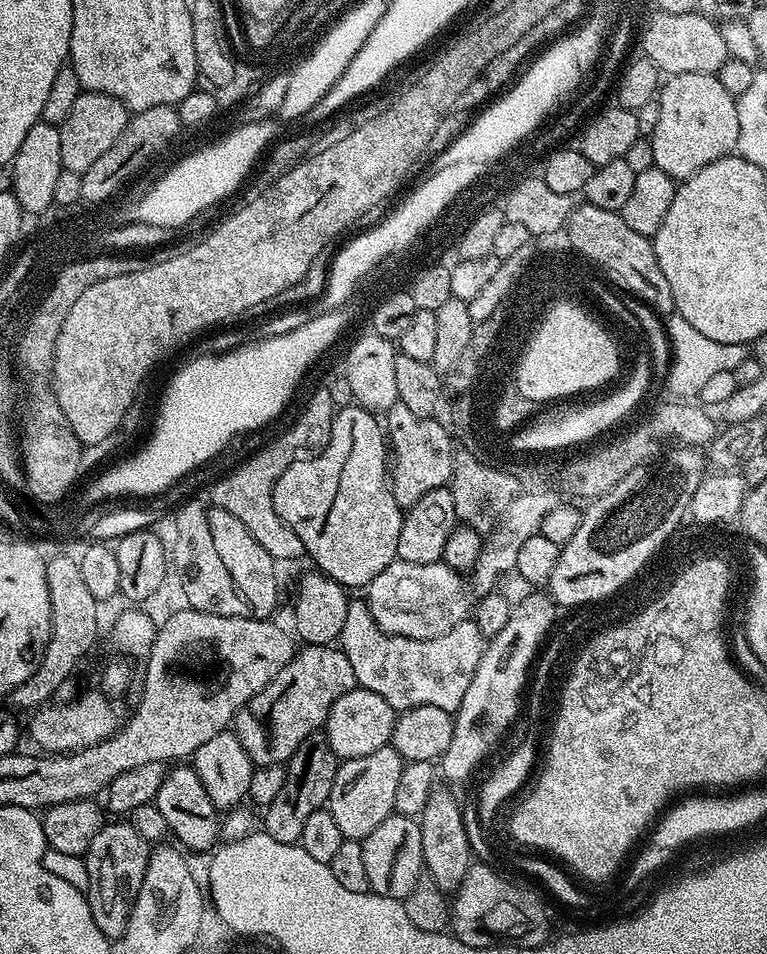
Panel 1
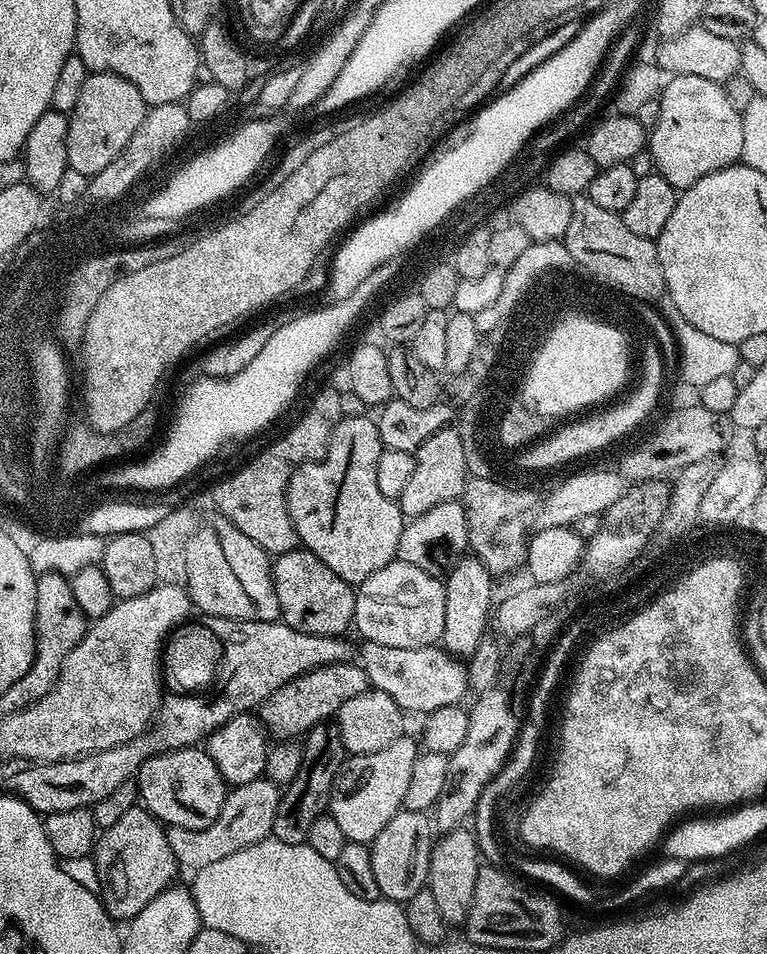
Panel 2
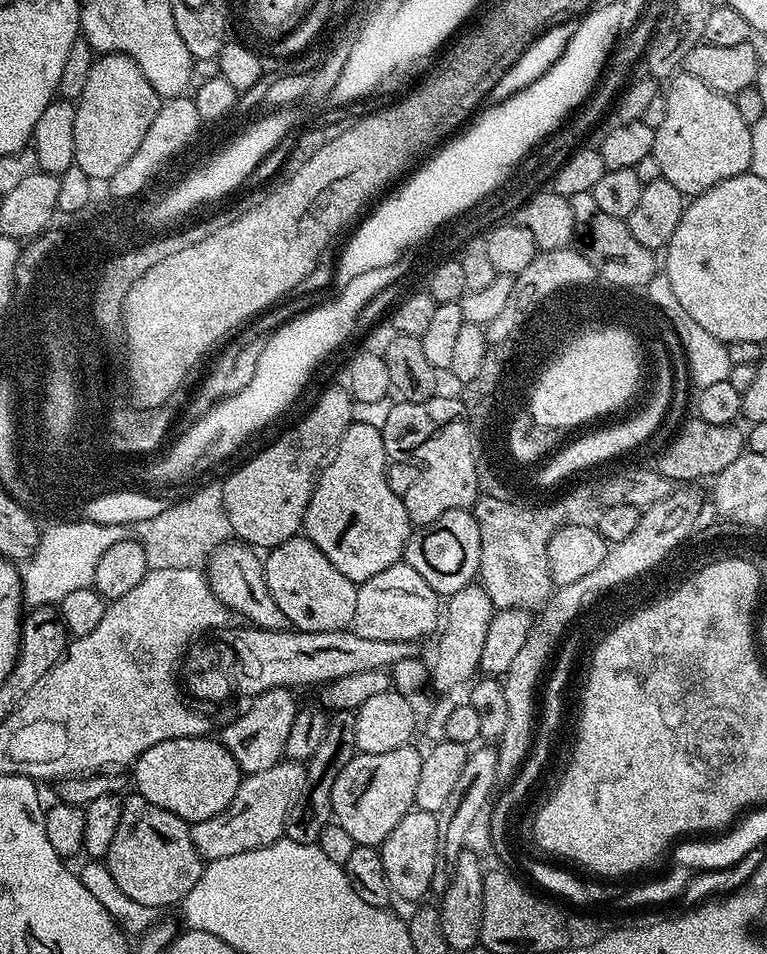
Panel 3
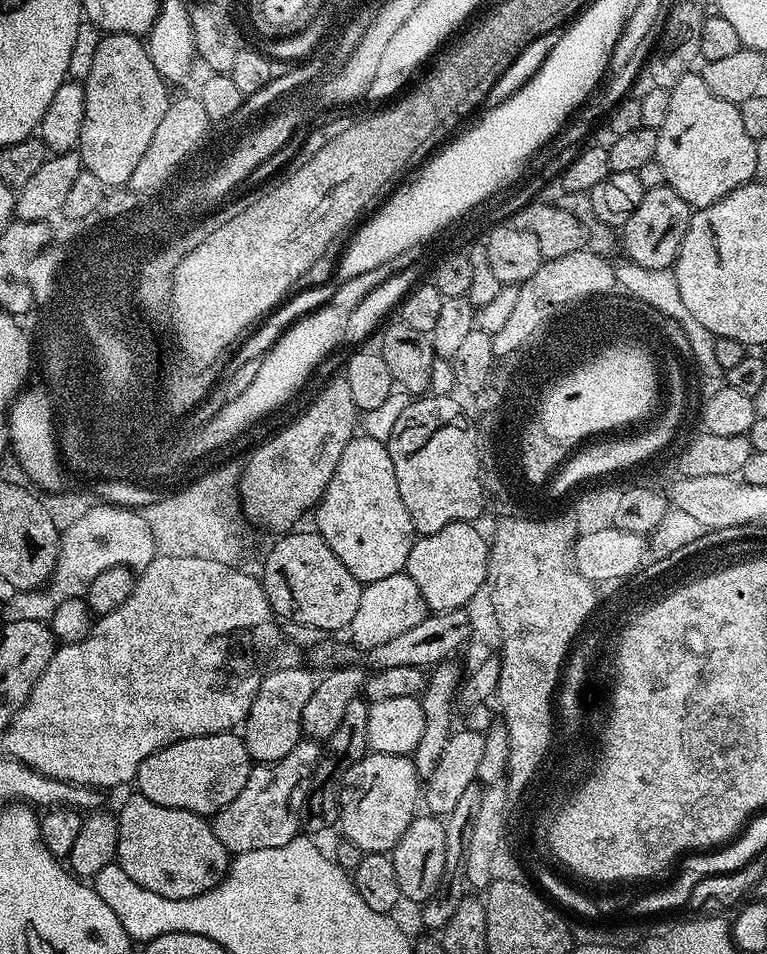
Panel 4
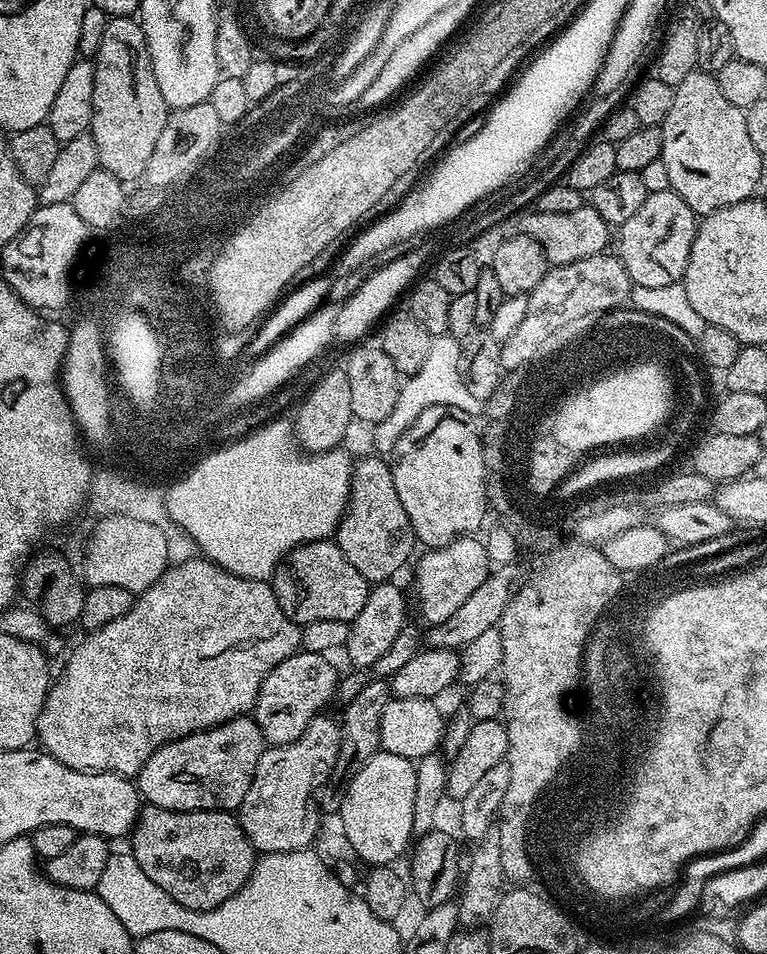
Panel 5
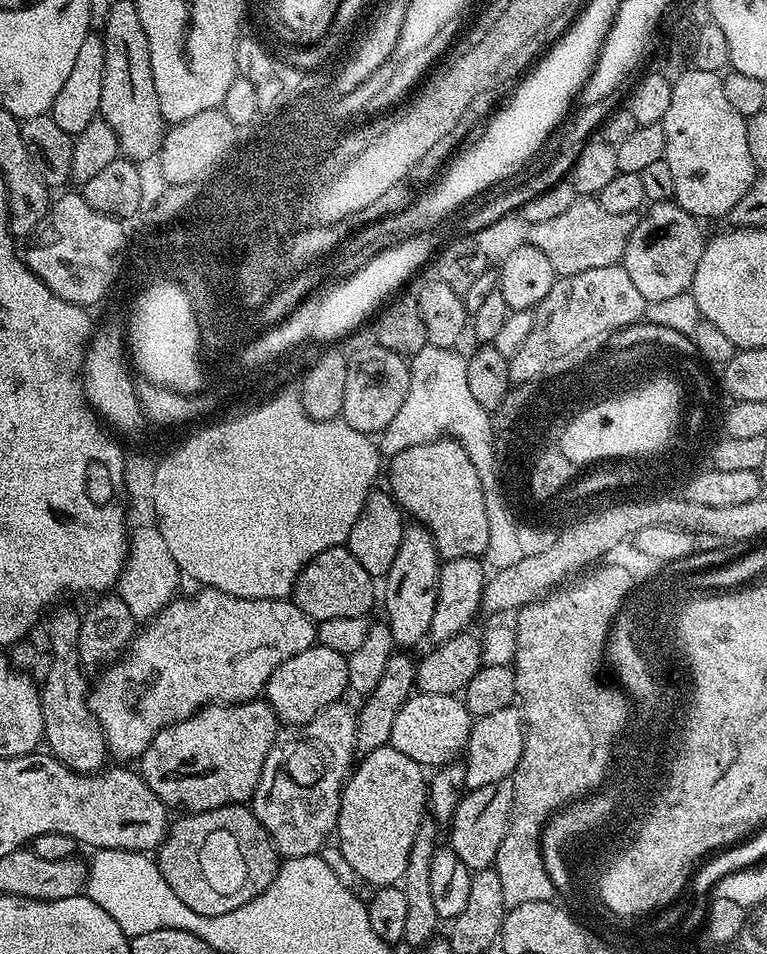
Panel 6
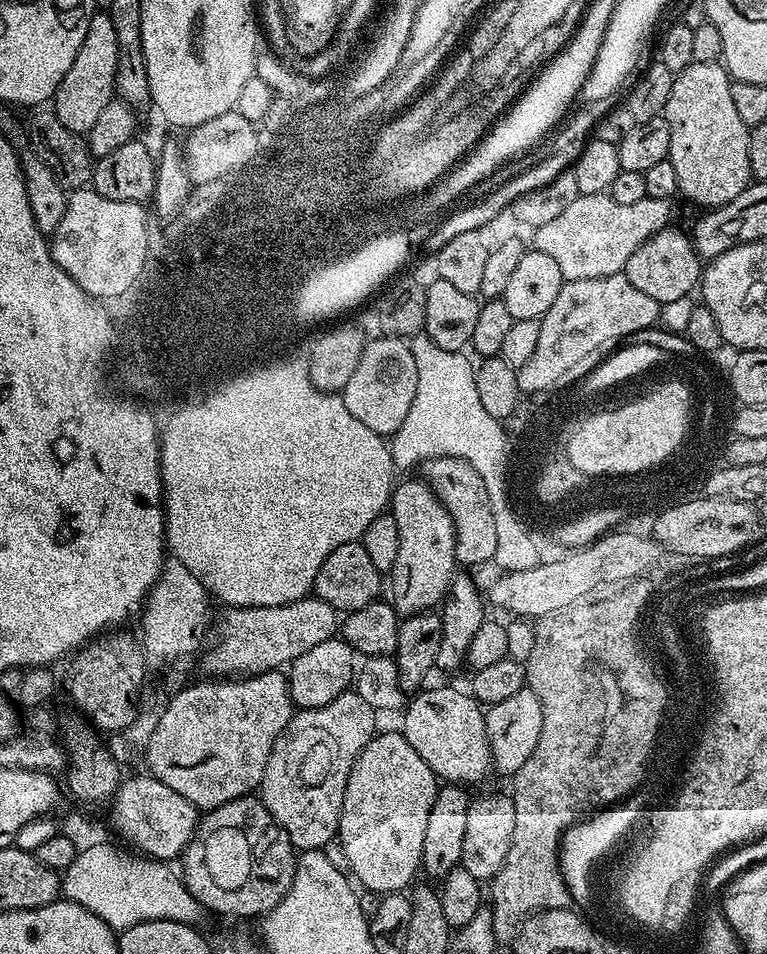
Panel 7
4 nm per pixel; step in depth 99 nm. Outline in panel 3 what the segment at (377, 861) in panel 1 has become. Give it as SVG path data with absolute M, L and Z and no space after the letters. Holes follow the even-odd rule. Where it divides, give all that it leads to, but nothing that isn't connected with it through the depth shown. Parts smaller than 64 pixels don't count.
M413 810L406 813L394 830L390 830L390 834L378 845L378 851L382 870L386 870L386 882L395 895L397 892L404 900L420 900L429 895L439 841L440 822L435 812Z

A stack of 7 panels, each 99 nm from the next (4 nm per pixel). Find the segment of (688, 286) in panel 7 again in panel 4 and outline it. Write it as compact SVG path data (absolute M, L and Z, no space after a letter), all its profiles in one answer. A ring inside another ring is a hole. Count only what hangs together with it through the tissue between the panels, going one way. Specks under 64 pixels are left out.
M670 187L647 189L642 202L638 202L638 210L630 214L622 229L624 248L628 251L627 259L638 266L644 266L646 270L671 269L676 263L682 238L686 238L693 211L682 198L682 194Z

